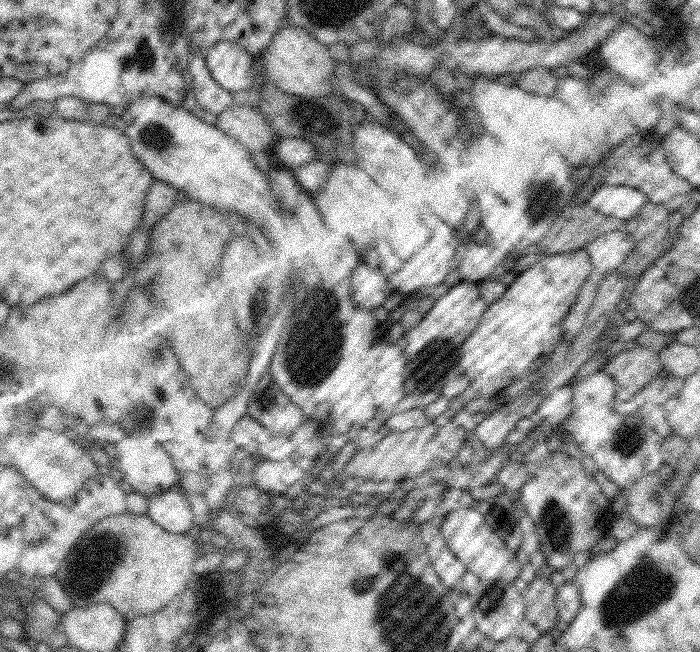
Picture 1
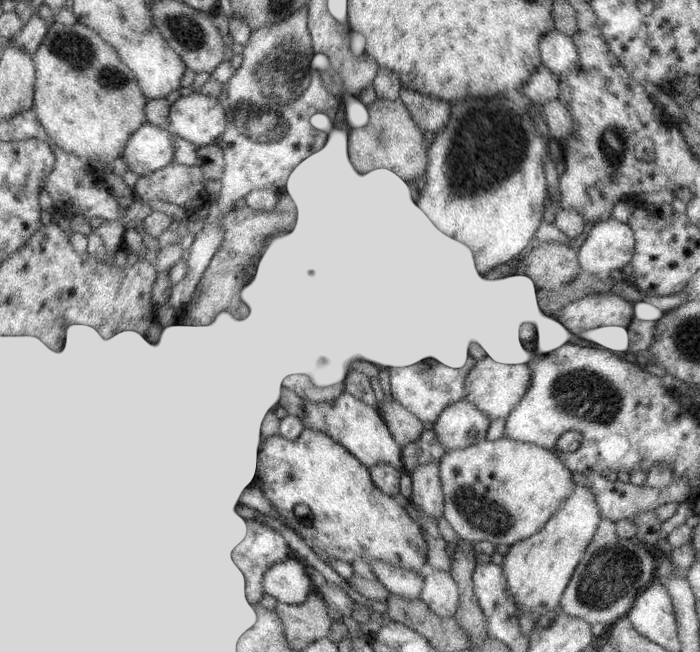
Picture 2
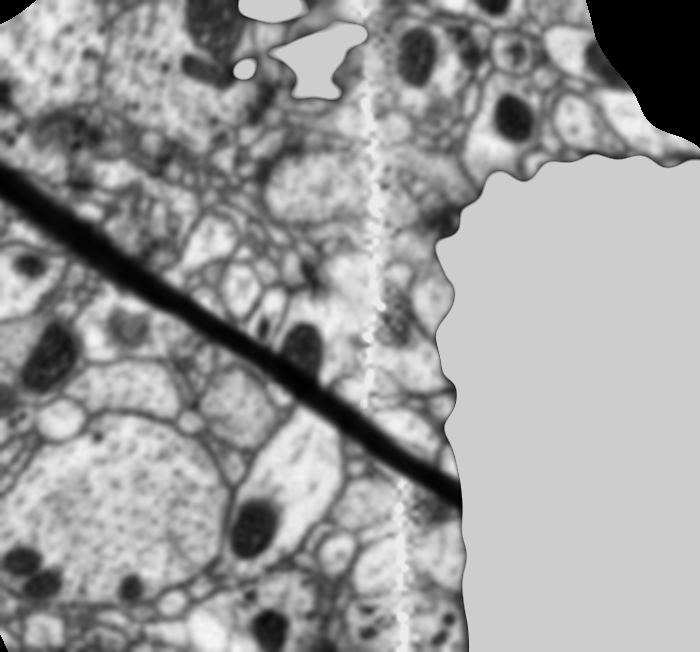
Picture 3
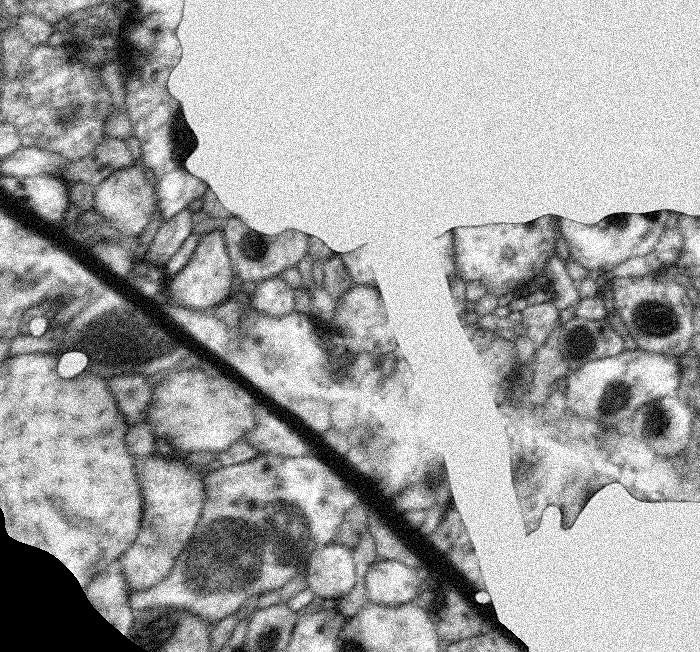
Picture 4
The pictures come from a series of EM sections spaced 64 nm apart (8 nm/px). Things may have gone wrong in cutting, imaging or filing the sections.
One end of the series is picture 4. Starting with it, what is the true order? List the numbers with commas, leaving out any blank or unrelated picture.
4, 2, 3, 1

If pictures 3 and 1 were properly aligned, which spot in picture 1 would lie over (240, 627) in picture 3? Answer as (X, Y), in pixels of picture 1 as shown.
(125, 69)

